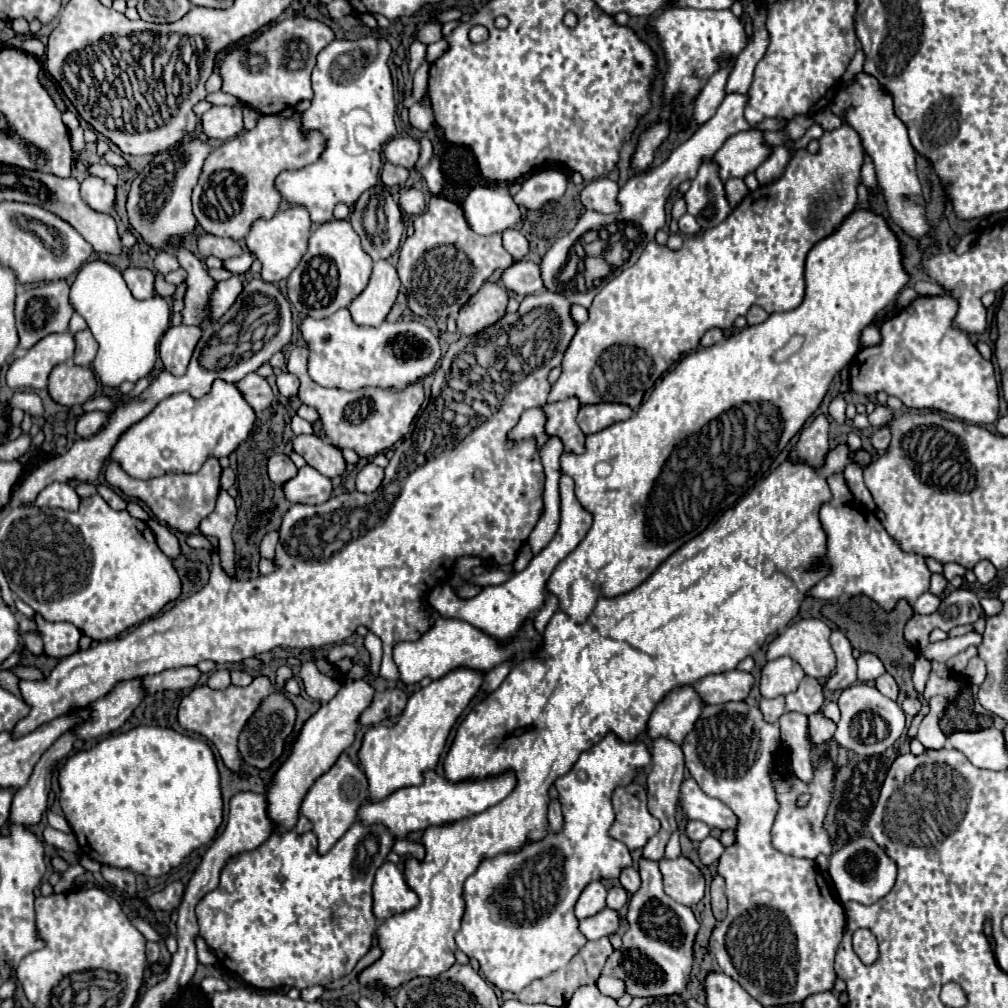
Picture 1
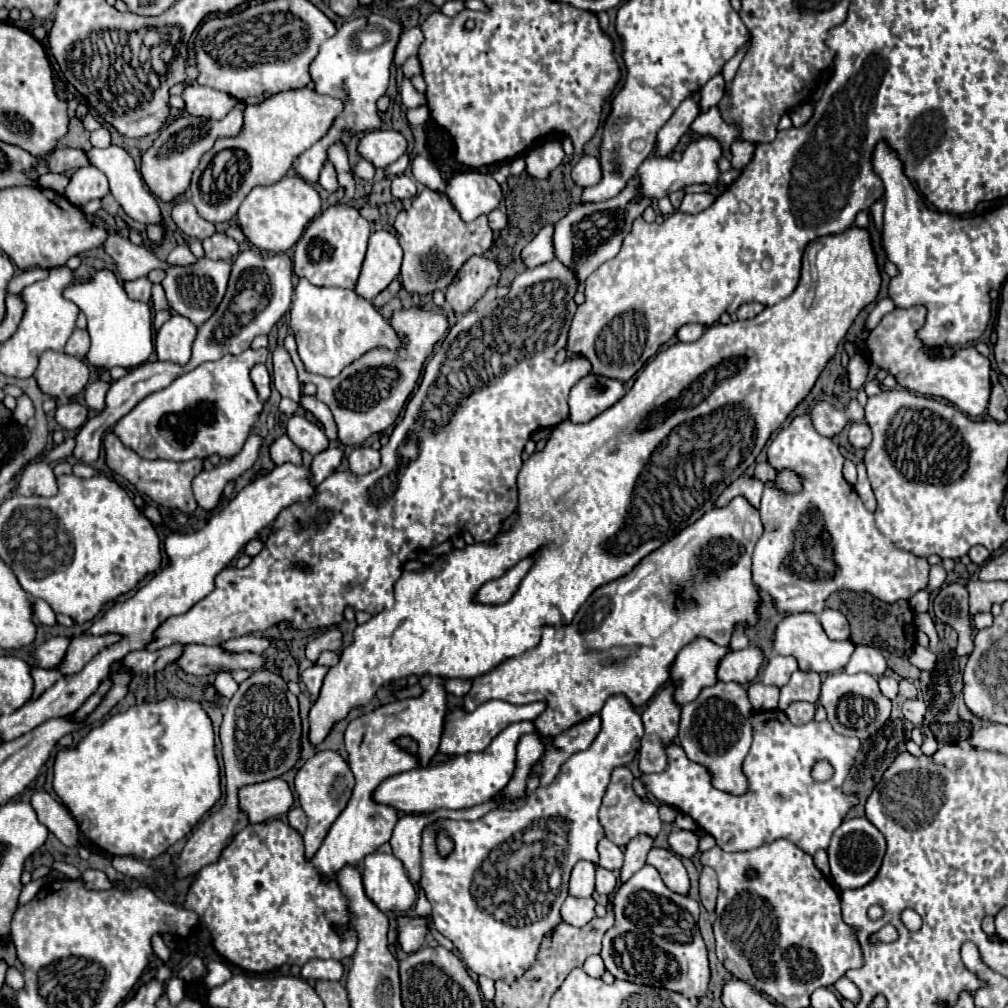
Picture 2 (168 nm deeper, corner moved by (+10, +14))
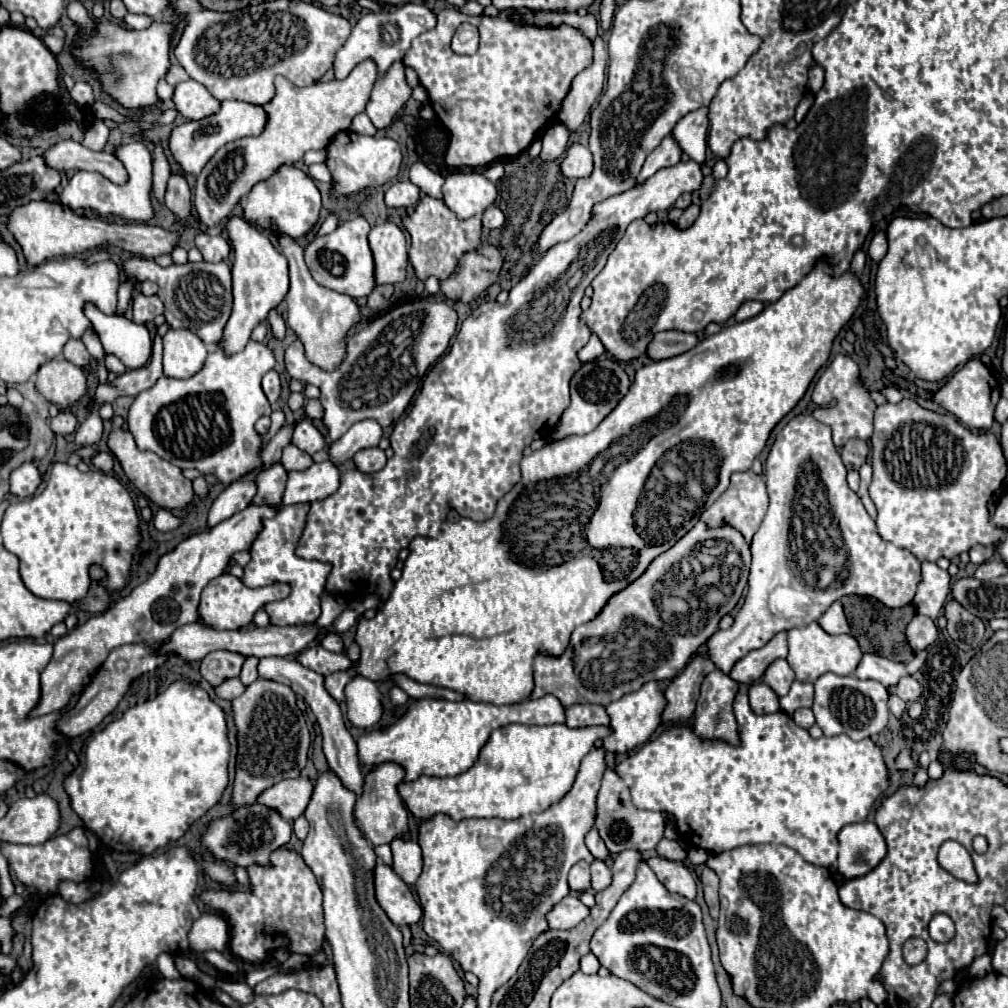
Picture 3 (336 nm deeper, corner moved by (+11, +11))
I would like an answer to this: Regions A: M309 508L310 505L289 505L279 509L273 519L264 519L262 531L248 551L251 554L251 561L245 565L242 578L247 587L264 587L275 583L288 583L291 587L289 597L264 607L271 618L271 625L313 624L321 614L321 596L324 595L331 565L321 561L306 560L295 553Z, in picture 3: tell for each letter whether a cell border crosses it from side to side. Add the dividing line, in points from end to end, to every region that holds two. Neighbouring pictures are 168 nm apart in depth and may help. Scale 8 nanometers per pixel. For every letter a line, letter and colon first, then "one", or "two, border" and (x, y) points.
A: one

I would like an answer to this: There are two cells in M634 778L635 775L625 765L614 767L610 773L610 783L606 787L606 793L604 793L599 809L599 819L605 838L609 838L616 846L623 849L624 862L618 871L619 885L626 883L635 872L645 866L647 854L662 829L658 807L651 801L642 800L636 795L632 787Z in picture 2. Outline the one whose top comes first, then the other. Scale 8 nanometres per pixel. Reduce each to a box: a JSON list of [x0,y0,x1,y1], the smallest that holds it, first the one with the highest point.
[[599,765,662,849],[618,834,654,885]]

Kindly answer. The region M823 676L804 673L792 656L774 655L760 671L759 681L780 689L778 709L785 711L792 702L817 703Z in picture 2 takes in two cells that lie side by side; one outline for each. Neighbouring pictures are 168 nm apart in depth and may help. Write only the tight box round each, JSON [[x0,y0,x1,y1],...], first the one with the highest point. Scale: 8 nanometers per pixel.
[[759,655,799,688],[778,669,822,711]]

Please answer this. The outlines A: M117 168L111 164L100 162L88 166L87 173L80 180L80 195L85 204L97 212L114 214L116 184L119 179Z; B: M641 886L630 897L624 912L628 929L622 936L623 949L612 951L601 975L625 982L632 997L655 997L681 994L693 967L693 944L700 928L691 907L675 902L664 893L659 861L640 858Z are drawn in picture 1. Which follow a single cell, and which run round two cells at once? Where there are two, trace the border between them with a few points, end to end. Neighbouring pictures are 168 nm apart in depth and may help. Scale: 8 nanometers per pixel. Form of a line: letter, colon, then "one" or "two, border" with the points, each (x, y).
A: two, border (87, 173), (106, 179), (111, 184)
B: one

